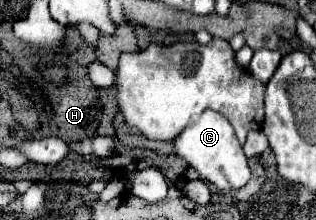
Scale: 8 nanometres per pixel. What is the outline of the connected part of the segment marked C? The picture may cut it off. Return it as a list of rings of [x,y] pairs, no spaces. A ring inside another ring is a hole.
[[[203,111],[193,123],[189,123],[173,141],[175,155],[185,159],[189,167],[193,167],[203,181],[211,183],[221,193],[237,191],[249,181],[249,165],[243,153],[241,143],[237,141],[231,123],[217,111]]]

